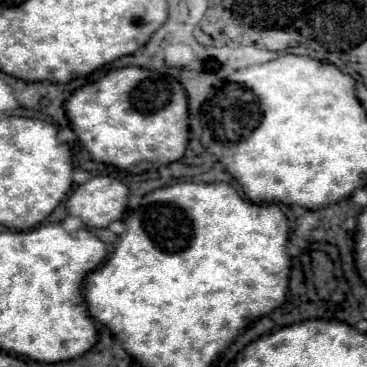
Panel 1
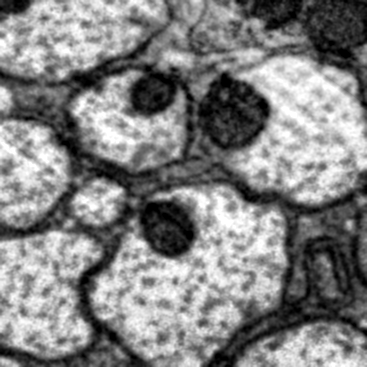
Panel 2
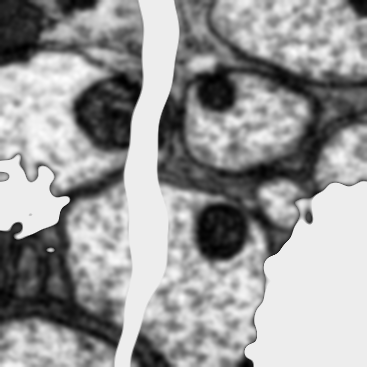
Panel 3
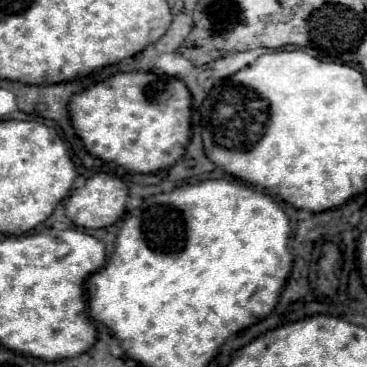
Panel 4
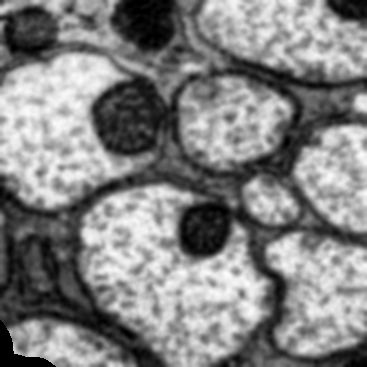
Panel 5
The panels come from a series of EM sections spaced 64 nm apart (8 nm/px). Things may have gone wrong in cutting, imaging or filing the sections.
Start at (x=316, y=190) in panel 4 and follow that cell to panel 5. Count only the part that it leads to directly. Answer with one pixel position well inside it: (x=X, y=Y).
(x=58, y=131)

